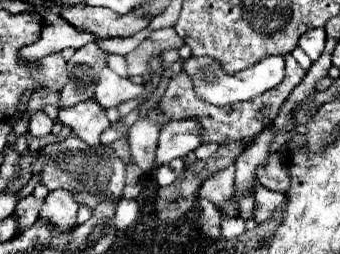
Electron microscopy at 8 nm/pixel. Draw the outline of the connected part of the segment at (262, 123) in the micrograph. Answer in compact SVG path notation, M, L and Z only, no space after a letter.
M287 55L285 59L287 59L287 69L285 69L285 79L281 81L281 85L277 85L275 89L269 89L269 93L263 93L261 97L255 97L253 101L243 101L237 105L223 105L223 107L203 101L193 91L193 79L185 71L173 75L169 79L165 95L159 101L159 105L161 105L159 109L161 109L161 113L165 113L165 123L181 121L181 119L195 119L201 125L201 143L217 143L217 145L225 145L229 141L239 141L239 139L253 137L253 135L261 133L267 125L273 123L273 119L277 117L277 113L279 113L281 105L285 103L285 99L289 97L289 93L305 77L305 71L291 55Z

